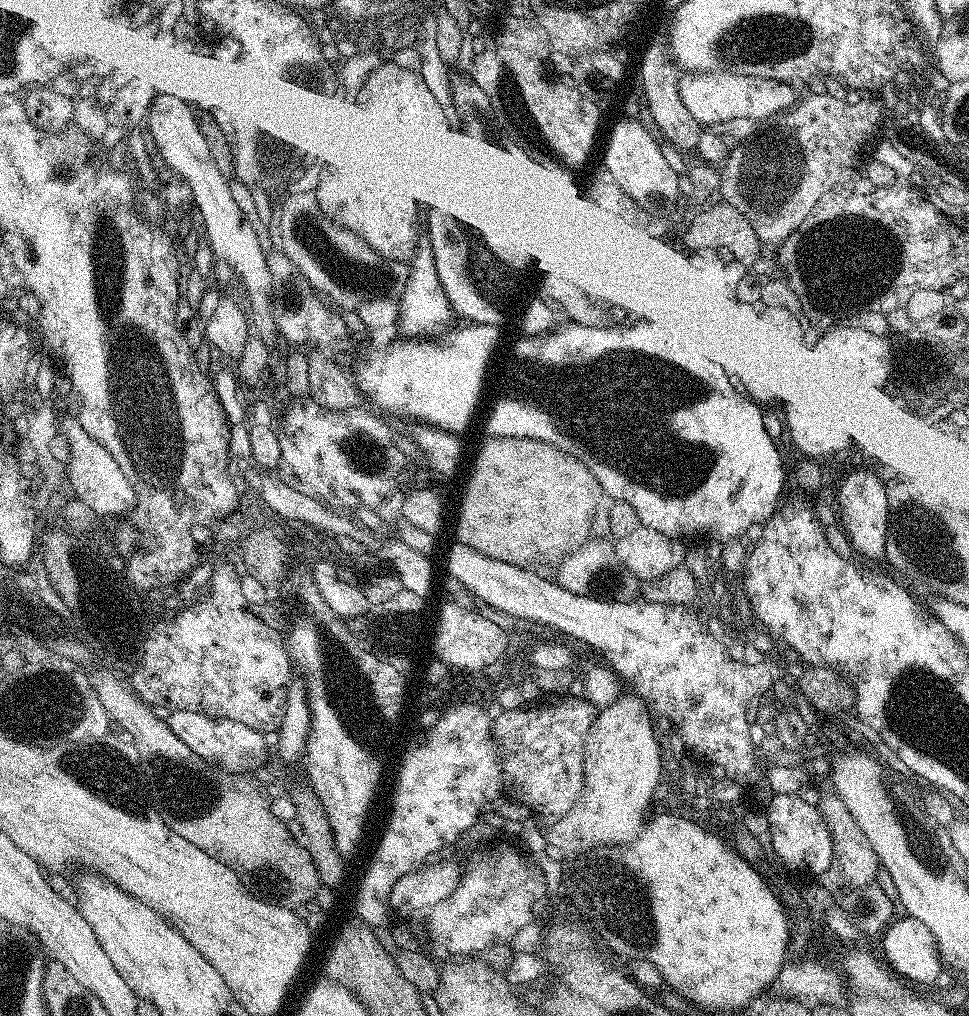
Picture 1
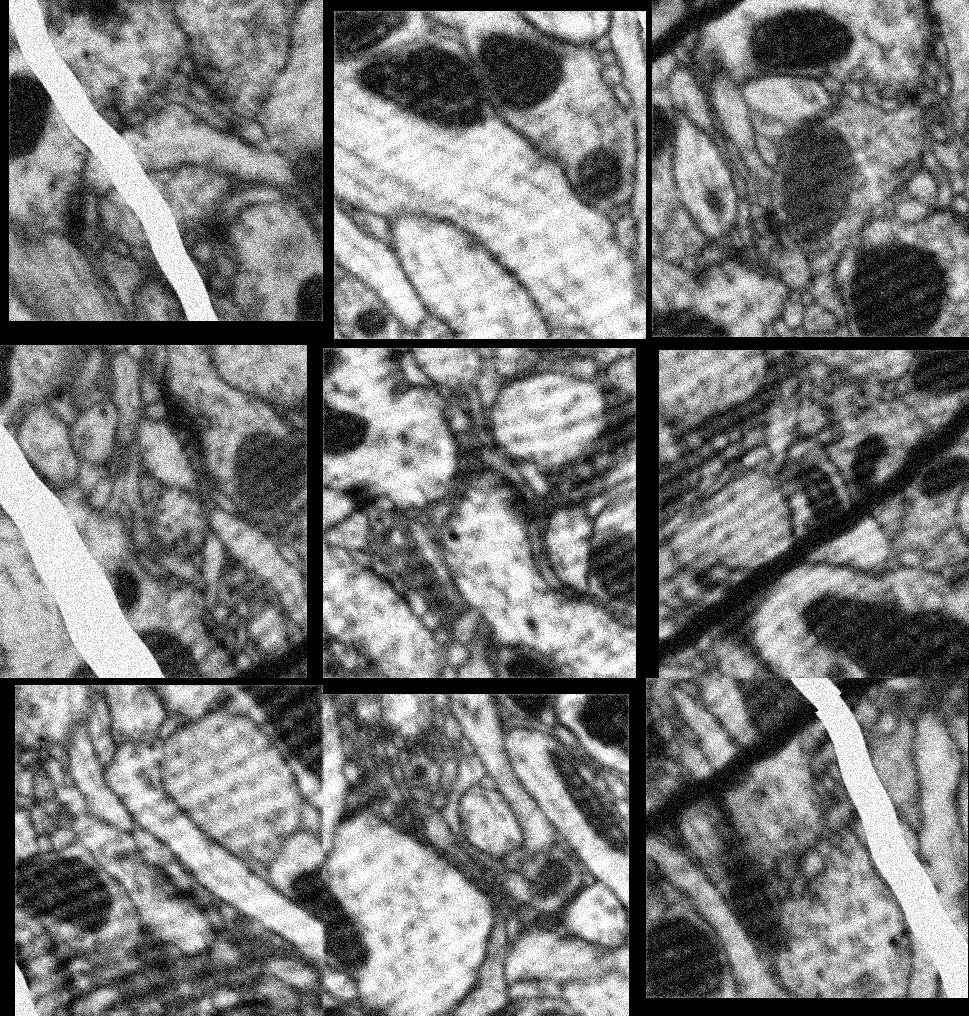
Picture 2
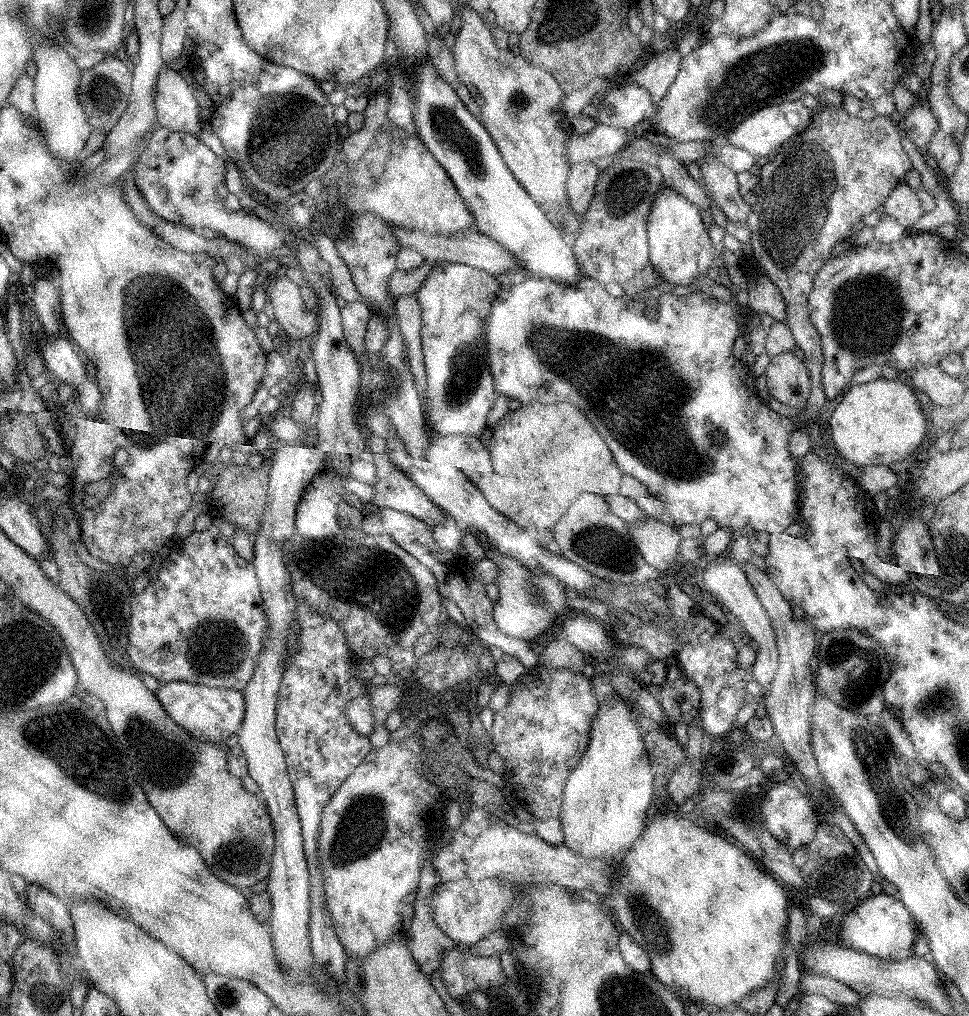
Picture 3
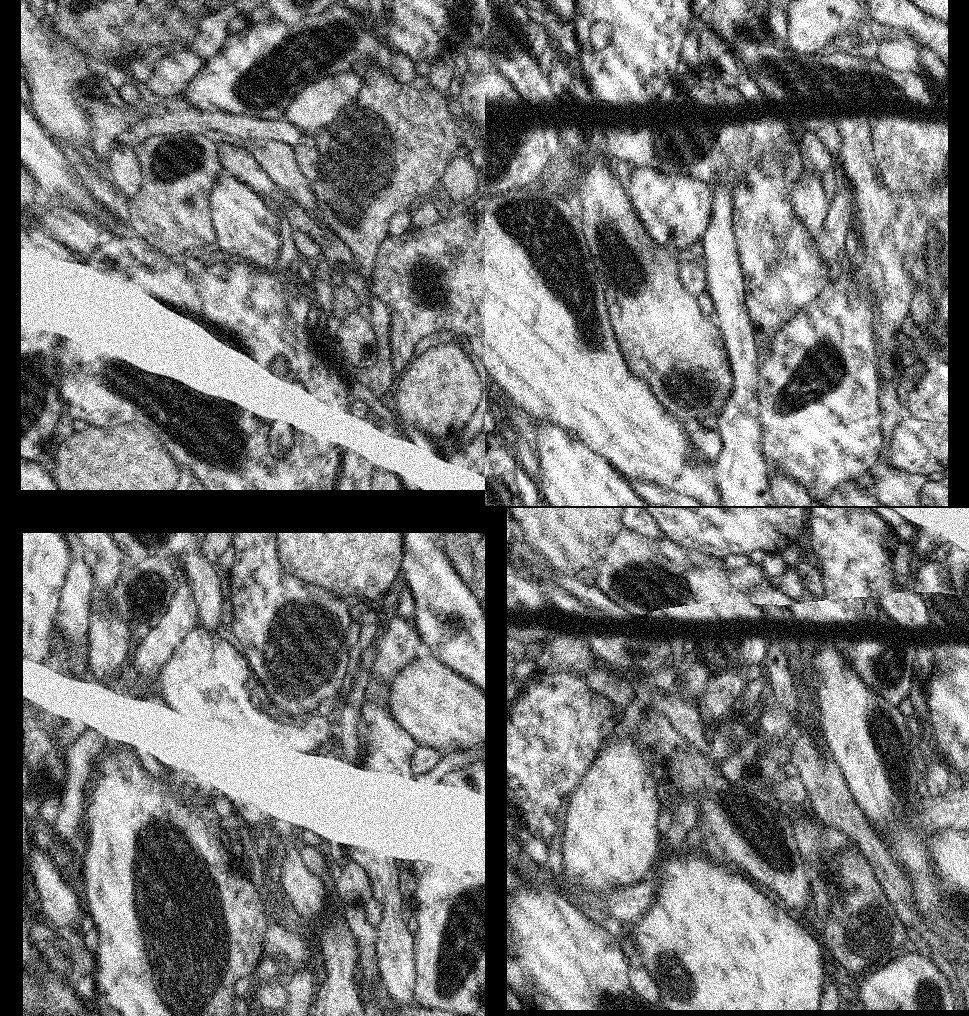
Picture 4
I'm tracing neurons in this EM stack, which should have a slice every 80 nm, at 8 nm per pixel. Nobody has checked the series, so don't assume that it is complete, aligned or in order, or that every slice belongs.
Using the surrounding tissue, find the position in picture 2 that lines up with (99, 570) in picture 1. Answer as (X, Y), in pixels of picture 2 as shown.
(721, 818)

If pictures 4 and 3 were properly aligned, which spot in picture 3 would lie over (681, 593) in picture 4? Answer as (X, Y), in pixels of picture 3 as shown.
(640, 556)

